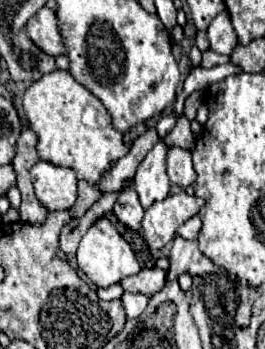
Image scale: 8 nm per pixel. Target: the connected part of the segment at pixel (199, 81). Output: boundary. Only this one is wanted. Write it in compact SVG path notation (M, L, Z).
M233 62L223 64L223 66L213 66L213 68L195 68L187 76L187 80L184 81L182 92L177 96L173 110L181 116L185 100L191 92L205 90L209 84L219 82L219 80L223 80L223 78L227 78L231 74L239 74L239 72L241 72L241 68L237 64L233 64Z

